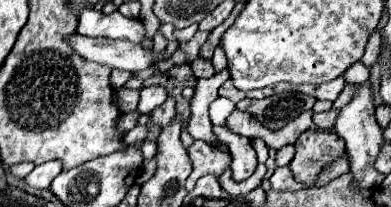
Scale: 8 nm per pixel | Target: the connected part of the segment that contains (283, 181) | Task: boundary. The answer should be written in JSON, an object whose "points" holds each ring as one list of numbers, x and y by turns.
{"points":[[278,167,270,178,271,188,281,191,281,188,303,188,301,182,294,180,288,167]]}

